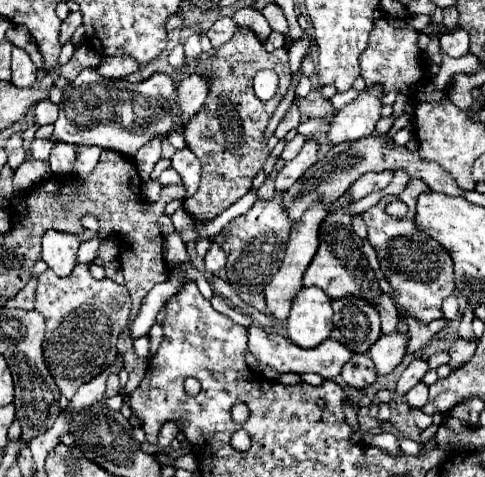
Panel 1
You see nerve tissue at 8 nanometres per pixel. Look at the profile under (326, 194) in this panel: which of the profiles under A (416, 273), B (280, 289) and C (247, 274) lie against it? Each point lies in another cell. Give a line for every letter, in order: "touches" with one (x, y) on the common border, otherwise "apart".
A: touches (423, 181)
B: touches (310, 207)
C: touches (284, 208)

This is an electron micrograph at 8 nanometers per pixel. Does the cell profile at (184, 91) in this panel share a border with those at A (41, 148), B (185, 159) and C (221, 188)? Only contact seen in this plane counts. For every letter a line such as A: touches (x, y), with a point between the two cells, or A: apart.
A: touches (176, 104)
B: apart
C: touches (205, 98)

